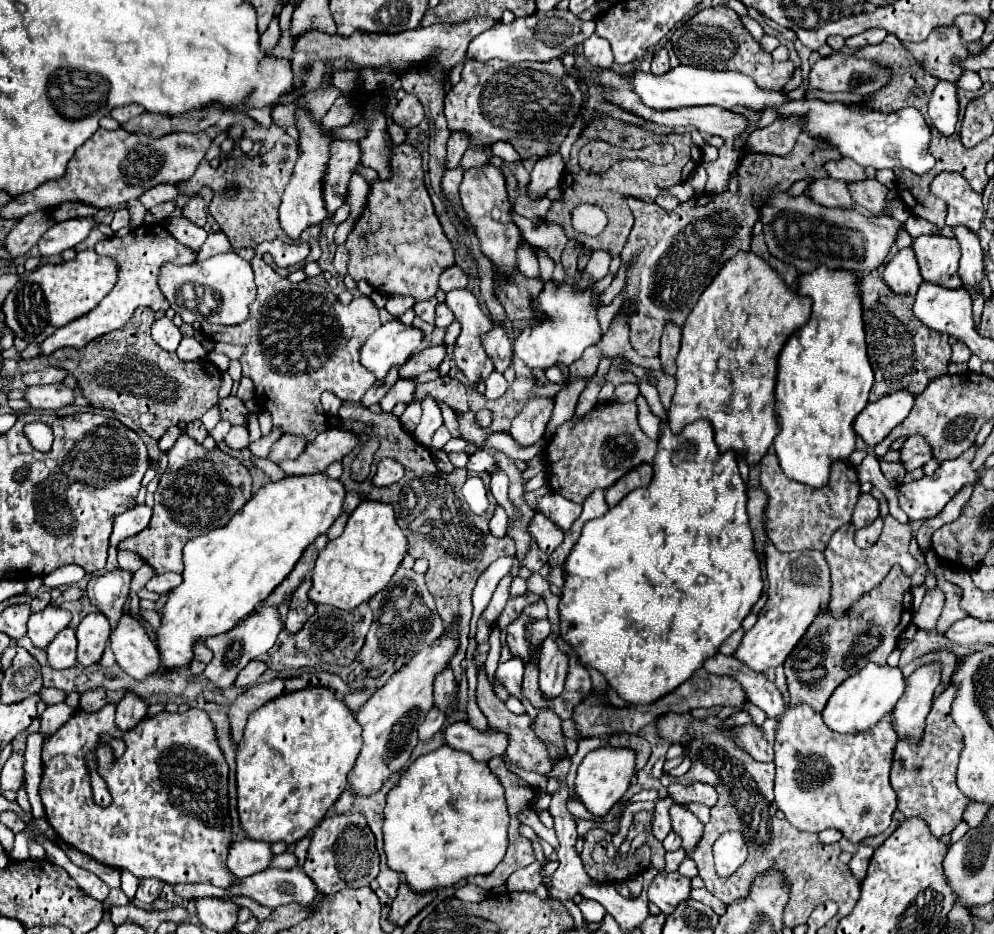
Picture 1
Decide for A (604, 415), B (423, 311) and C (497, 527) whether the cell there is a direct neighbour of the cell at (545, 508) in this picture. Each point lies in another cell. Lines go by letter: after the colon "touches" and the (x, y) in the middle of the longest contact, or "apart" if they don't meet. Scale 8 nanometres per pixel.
A: touches (564, 497)
B: apart
C: apart

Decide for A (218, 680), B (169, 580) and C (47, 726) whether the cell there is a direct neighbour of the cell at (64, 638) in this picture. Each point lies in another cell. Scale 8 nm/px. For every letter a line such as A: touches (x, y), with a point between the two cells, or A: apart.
A: apart
B: apart
C: apart

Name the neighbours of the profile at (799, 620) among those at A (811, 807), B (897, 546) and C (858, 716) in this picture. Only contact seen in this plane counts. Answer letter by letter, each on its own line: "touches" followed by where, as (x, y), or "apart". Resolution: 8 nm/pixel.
A: touches (747, 665)
B: touches (830, 578)
C: apart

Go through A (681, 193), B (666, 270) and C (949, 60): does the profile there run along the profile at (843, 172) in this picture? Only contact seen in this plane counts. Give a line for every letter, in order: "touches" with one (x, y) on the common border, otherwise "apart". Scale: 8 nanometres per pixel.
A: apart
B: touches (827, 162)
C: apart

